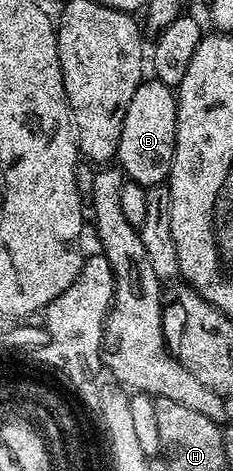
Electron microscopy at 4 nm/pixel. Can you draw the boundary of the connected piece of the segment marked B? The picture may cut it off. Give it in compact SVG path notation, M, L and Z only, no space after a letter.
M143 80L132 96L132 104L128 104L128 112L124 116L124 132L120 132L117 165L129 181L147 188L161 186L169 179L174 149L176 148L176 124L178 123L178 100L175 91L157 80Z

